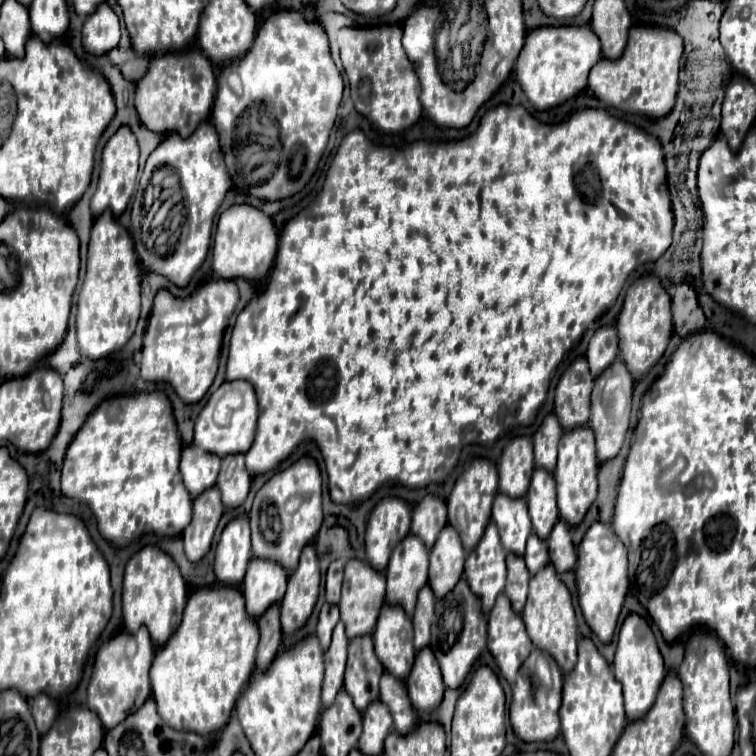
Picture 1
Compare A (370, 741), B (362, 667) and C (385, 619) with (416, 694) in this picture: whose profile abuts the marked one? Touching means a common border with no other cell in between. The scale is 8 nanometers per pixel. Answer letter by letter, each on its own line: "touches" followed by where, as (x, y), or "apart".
A: apart
B: apart
C: touches (411, 666)

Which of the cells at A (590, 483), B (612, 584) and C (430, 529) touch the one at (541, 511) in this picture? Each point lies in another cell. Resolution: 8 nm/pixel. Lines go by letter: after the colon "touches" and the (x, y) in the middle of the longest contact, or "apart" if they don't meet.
A: touches (556, 495)
B: apart
C: apart

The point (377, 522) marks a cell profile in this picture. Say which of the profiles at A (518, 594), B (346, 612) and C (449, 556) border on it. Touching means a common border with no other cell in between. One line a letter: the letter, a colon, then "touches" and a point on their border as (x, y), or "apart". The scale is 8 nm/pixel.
A: apart
B: touches (373, 567)
C: apart

